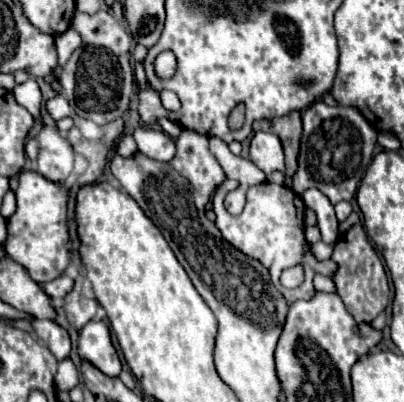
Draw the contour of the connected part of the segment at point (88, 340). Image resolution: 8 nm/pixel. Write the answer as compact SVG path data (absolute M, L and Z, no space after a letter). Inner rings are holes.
M90 320L82 330L80 330L80 340L78 340L78 354L82 360L88 360L94 364L100 372L104 372L110 378L120 376L120 358L112 346L110 330L104 322L94 322Z

